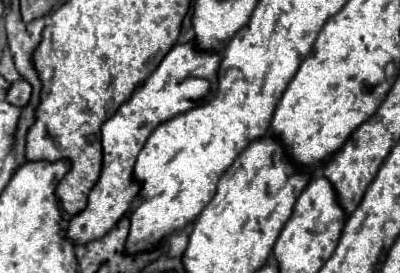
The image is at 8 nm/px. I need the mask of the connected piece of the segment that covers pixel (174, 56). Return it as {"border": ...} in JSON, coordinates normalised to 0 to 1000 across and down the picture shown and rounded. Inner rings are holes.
{"border":[[[463,158],[463,165],[438,165],[413,216],[403,223],[403,238],[373,275],[373,289],[348,311],[333,341],[333,355],[308,377],[298,392],[298,407],[258,451],[253,465],[253,531],[258,531],[258,619],[253,641],[243,656],[243,670],[233,678],[223,729],[218,729],[218,758],[183,788],[173,802],[168,824],[168,875],[178,875],[188,897],[218,897],[223,883],[238,883],[243,868],[258,868],[273,839],[283,839],[283,824],[323,773],[328,744],[338,736],[343,707],[348,707],[348,678],[333,663],[333,612],[338,612],[338,582],[348,568],[348,553],[358,546],[373,487],[398,458],[413,451],[418,436],[473,407],[478,392],[488,392],[493,374],[438,355],[438,333],[428,333],[433,319],[443,319],[458,289],[473,282],[503,282],[518,289],[528,308],[523,355],[543,326],[543,253],[548,253],[548,223],[553,209],[543,194],[513,194],[513,187],[493,187],[483,179],[483,158]]]}

